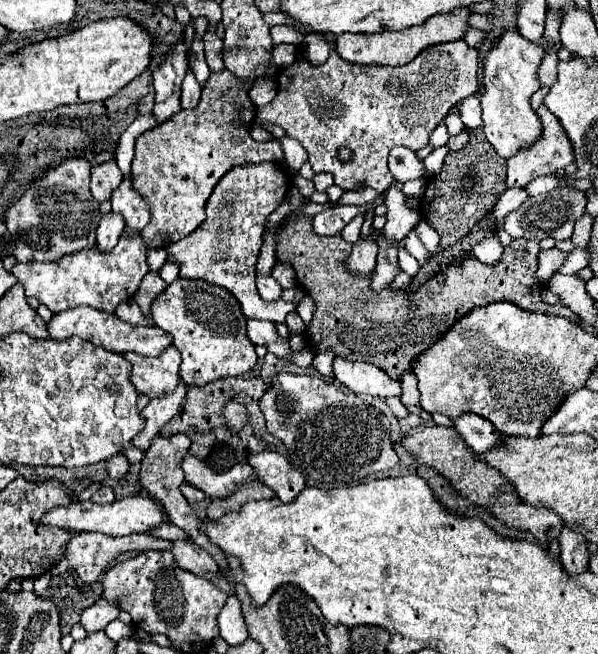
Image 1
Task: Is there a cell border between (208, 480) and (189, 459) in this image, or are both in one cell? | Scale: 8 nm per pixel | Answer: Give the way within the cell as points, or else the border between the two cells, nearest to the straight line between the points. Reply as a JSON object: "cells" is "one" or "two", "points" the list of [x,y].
{"cells":"one","points":[[202,468]]}

